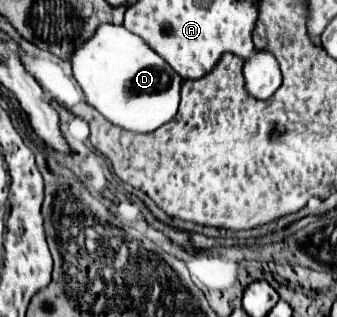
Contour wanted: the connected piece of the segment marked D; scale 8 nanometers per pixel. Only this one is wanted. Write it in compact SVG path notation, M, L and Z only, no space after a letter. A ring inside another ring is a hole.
M101 24L95 34L71 54L71 66L87 102L109 122L125 130L153 132L177 114L183 78L177 76L141 36L135 36L125 26Z

